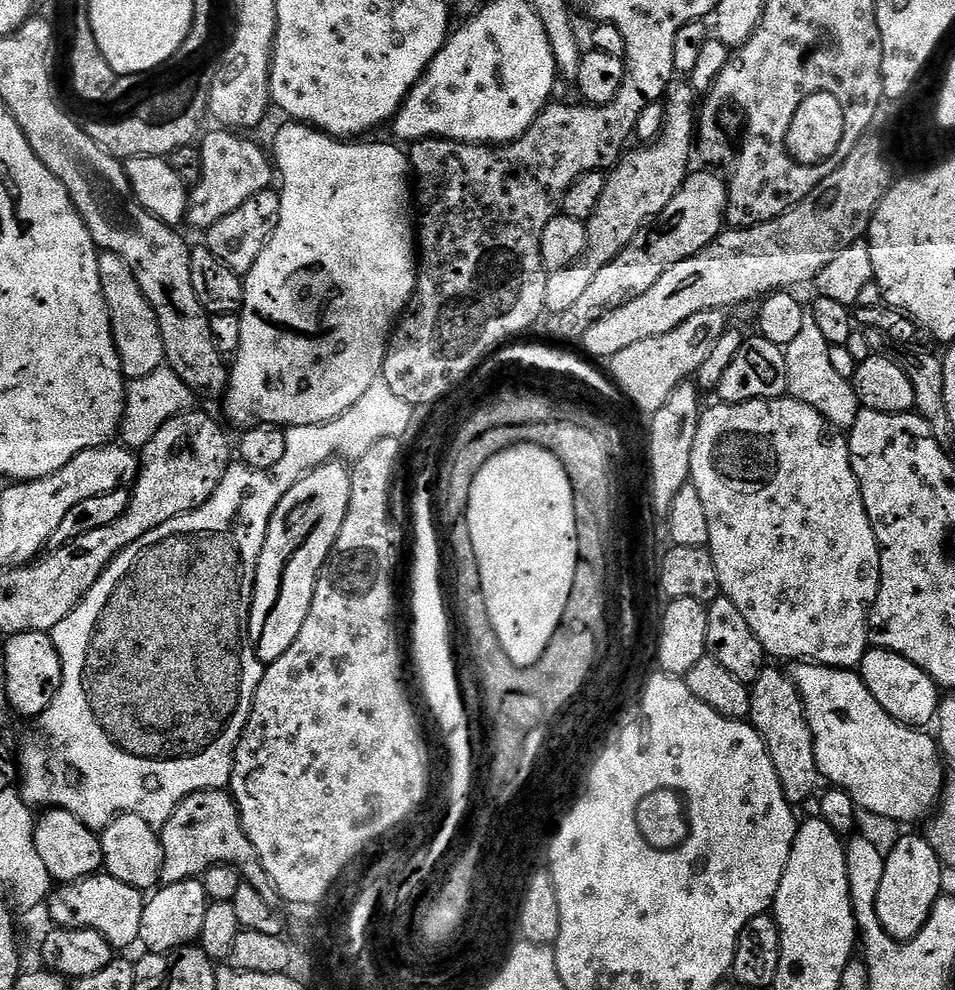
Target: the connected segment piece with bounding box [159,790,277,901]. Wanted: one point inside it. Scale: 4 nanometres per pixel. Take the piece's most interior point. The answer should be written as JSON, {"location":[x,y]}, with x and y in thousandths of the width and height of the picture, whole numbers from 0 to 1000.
{"location":[215,837]}

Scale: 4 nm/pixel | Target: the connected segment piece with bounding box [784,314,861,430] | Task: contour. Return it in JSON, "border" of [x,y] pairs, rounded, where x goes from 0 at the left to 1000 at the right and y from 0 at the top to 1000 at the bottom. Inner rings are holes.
{"border":[[[848,317],[843,318],[839,335],[831,340],[831,345],[827,345],[821,352],[823,374],[825,375],[825,400],[836,406],[844,406],[844,410],[852,410],[852,414],[857,414],[857,418],[861,418],[861,422],[866,424],[872,433],[891,434],[901,417],[901,403],[892,392],[892,385],[882,382],[882,378],[877,378],[877,374],[873,374],[873,370],[869,367],[870,353],[871,348],[865,345],[861,333],[857,331],[857,325]]]}

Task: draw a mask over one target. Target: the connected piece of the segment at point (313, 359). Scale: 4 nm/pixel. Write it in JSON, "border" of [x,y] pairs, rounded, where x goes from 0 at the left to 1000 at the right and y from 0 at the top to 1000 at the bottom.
{"border":[[[297,123],[289,133],[289,142],[283,148],[287,159],[287,170],[297,181],[297,187],[291,190],[295,204],[295,216],[283,244],[279,244],[279,253],[270,257],[270,265],[254,280],[255,310],[249,318],[253,325],[253,341],[251,353],[247,355],[241,368],[239,394],[232,401],[235,416],[251,430],[329,430],[340,428],[354,422],[387,390],[393,384],[399,383],[402,374],[402,361],[406,358],[407,342],[419,322],[423,318],[427,306],[436,295],[438,278],[438,234],[434,229],[434,194],[429,189],[429,162],[414,144],[410,145],[377,145],[381,143],[361,143],[359,140],[328,131],[324,126],[313,123]]]}

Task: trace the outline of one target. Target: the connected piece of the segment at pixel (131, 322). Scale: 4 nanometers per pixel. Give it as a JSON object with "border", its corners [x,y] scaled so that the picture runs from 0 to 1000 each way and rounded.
{"border":[[[105,255],[103,281],[107,281],[107,297],[115,313],[117,340],[124,354],[126,372],[135,385],[153,382],[153,378],[165,374],[173,367],[165,321],[153,297],[149,297],[149,289],[145,289],[136,269],[132,269],[132,265],[124,261],[124,257]]]}

